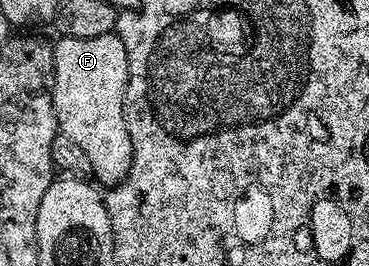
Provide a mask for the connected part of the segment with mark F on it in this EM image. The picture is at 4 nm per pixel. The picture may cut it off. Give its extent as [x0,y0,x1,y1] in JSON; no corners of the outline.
[53,32,133,186]

